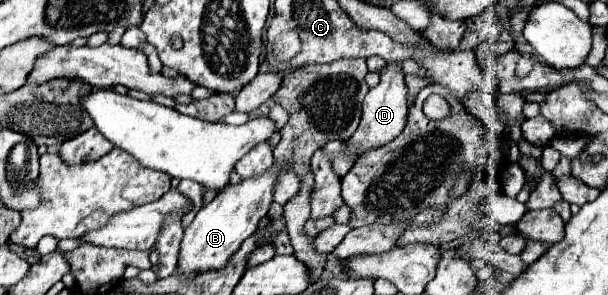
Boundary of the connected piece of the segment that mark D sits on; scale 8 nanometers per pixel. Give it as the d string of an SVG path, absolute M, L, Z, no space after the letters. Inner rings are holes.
M386 63L386 67L382 69L382 79L380 79L378 87L370 89L366 99L364 99L360 125L354 131L354 135L346 141L344 153L346 155L354 155L354 159L358 159L366 151L378 149L378 147L390 143L392 139L396 139L404 131L404 127L406 127L406 115L408 115L406 93L408 93L408 87L406 87L404 73L402 73L400 65L398 63Z

